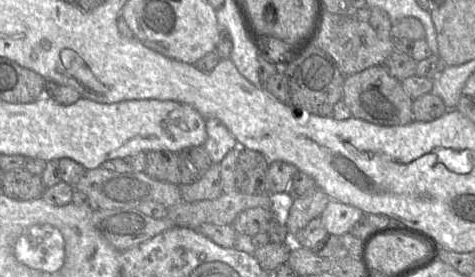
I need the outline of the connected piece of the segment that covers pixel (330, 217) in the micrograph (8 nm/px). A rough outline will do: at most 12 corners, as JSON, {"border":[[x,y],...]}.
{"border":[[330,199],[320,217],[328,234],[349,232],[363,215]]}

